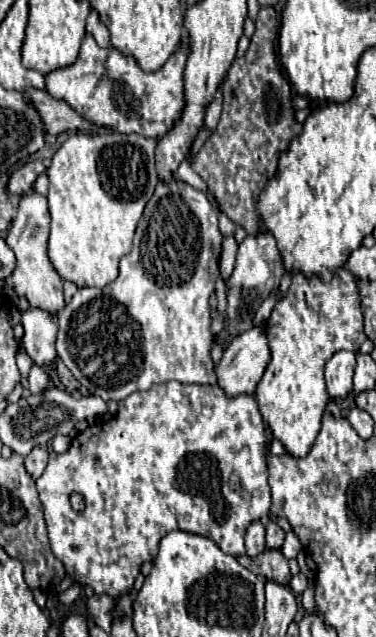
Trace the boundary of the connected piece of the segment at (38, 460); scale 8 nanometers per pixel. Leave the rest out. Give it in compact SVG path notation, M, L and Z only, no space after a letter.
M35 447L27 457L25 457L25 469L33 479L39 479L41 473L47 467L47 449L45 447Z

